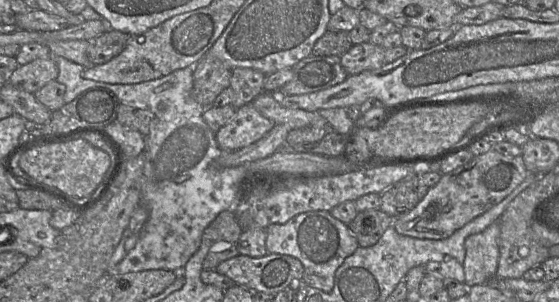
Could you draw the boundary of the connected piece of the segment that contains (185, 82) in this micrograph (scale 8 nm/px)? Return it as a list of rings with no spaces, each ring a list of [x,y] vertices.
[[[53,55],[58,66],[57,81],[64,84],[66,103],[74,100],[86,90],[105,88],[113,92],[120,103],[150,110],[154,118],[149,133],[145,136],[144,166],[142,169],[141,205],[149,212],[149,218],[142,228],[135,247],[118,264],[117,272],[124,274],[145,270],[182,270],[188,260],[197,252],[204,230],[222,211],[236,212],[240,201],[265,179],[255,174],[244,173],[244,166],[218,167],[218,158],[223,151],[217,144],[215,134],[203,119],[204,108],[193,97],[194,66],[178,69],[166,76],[137,84],[110,84],[85,79],[85,68],[62,56]]]

